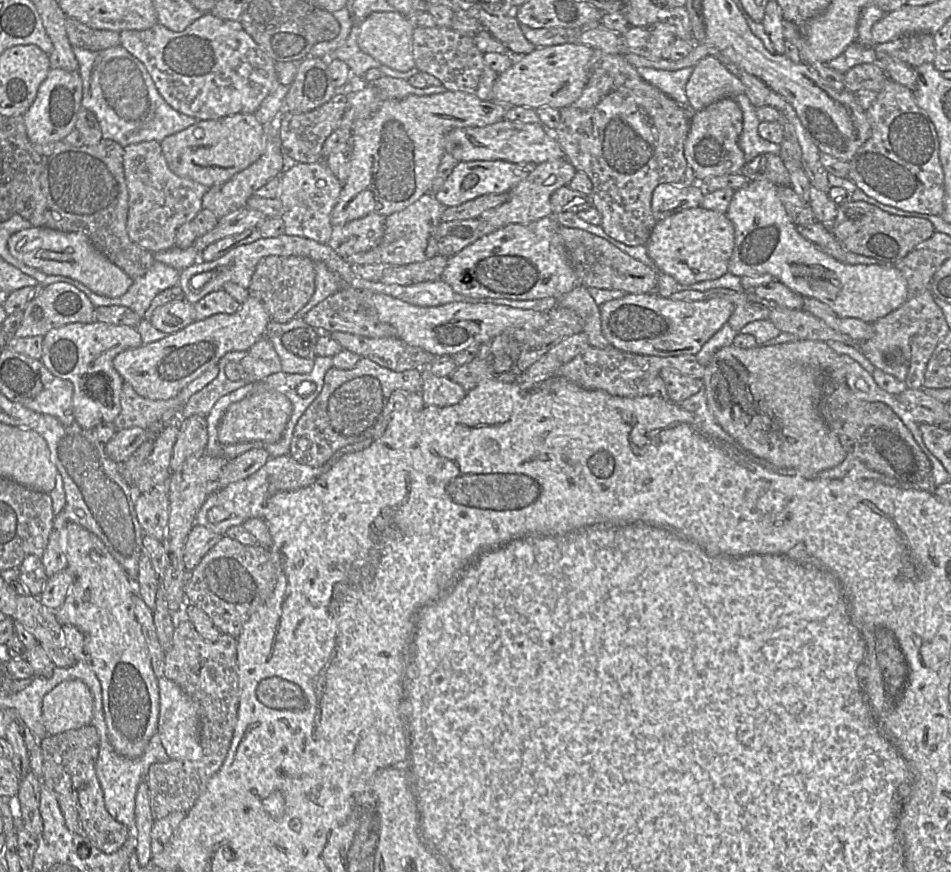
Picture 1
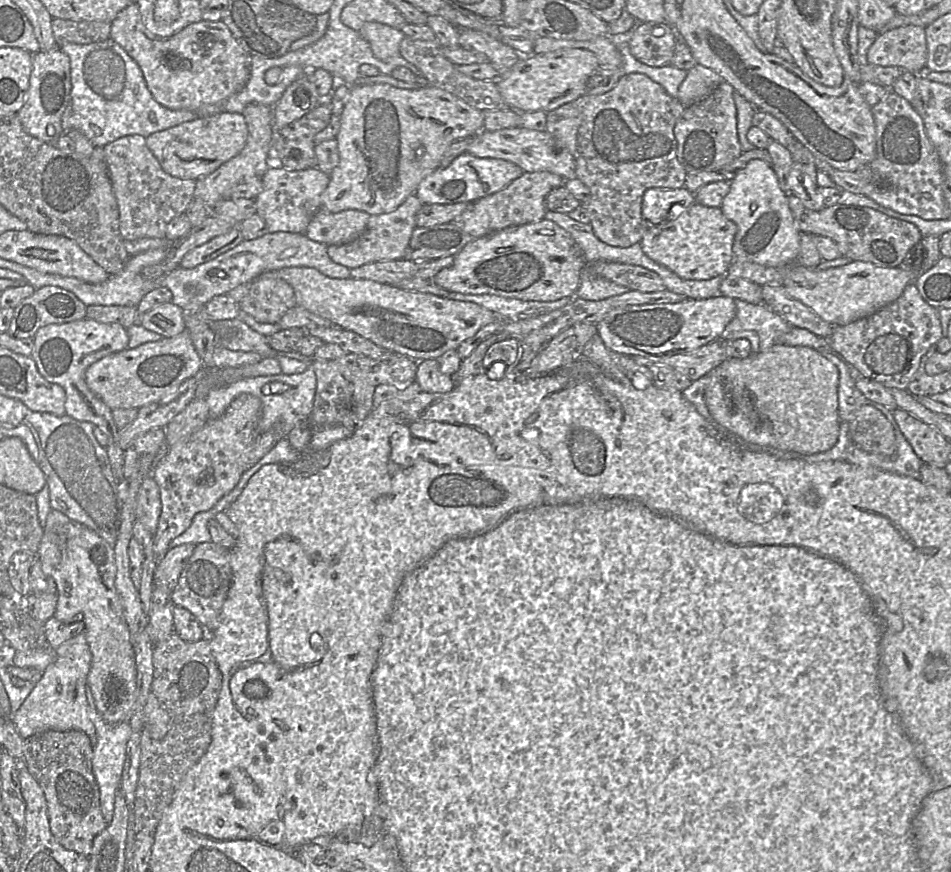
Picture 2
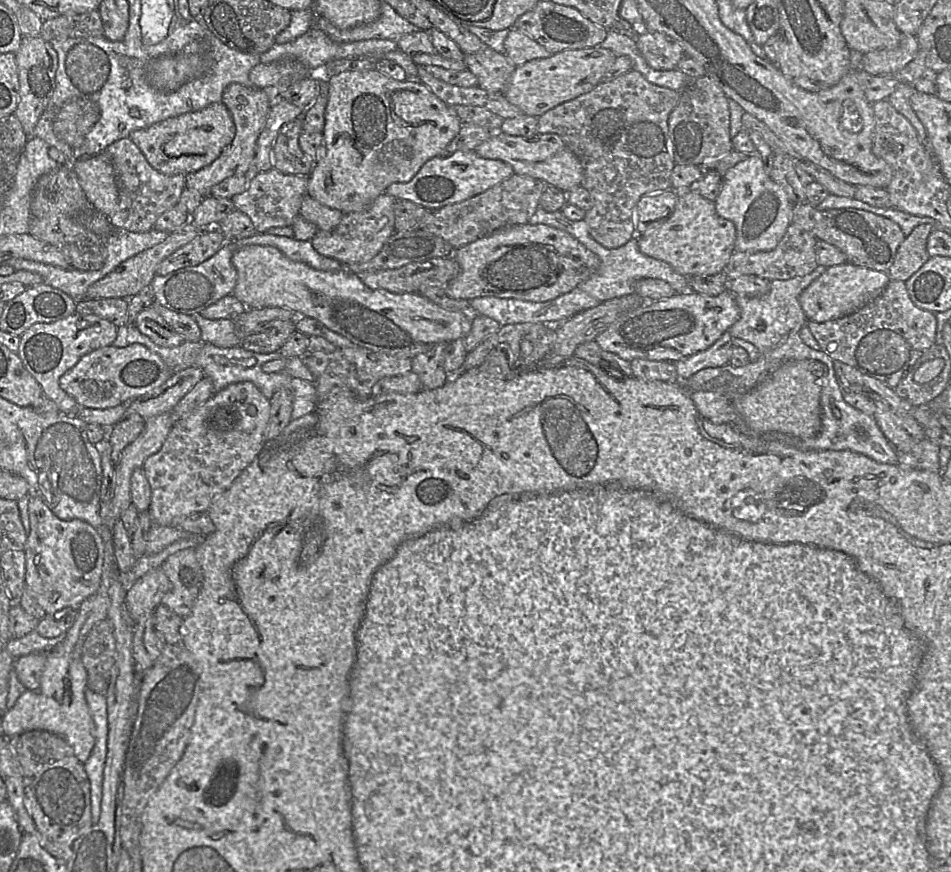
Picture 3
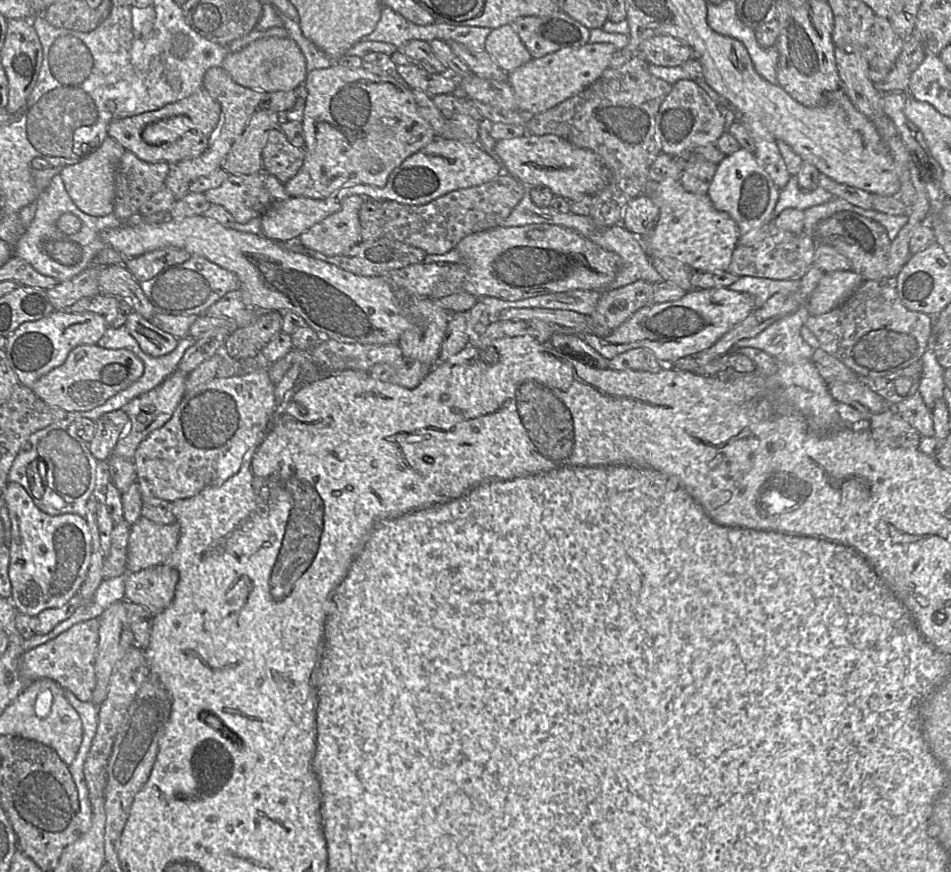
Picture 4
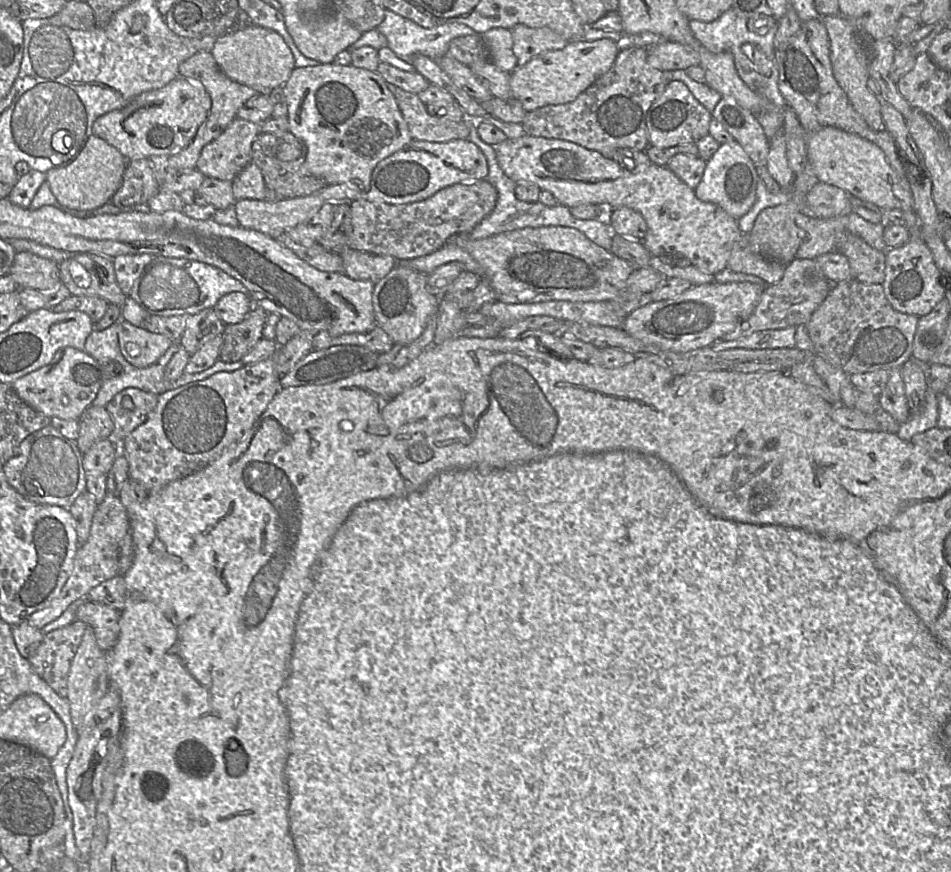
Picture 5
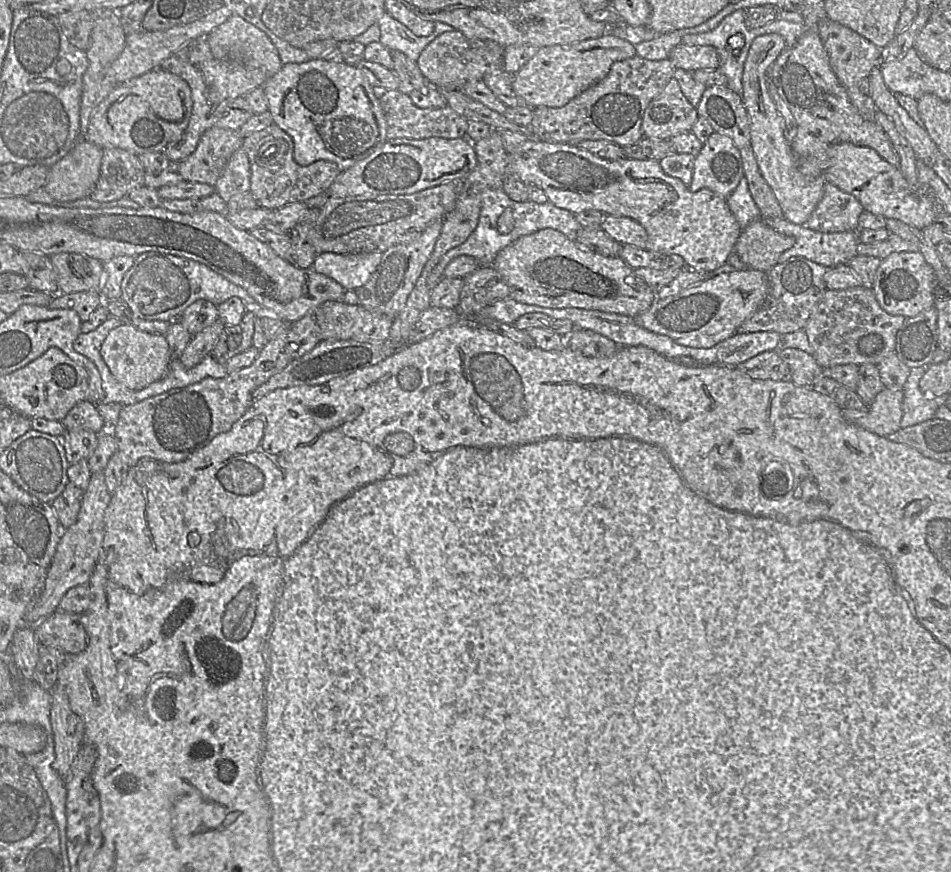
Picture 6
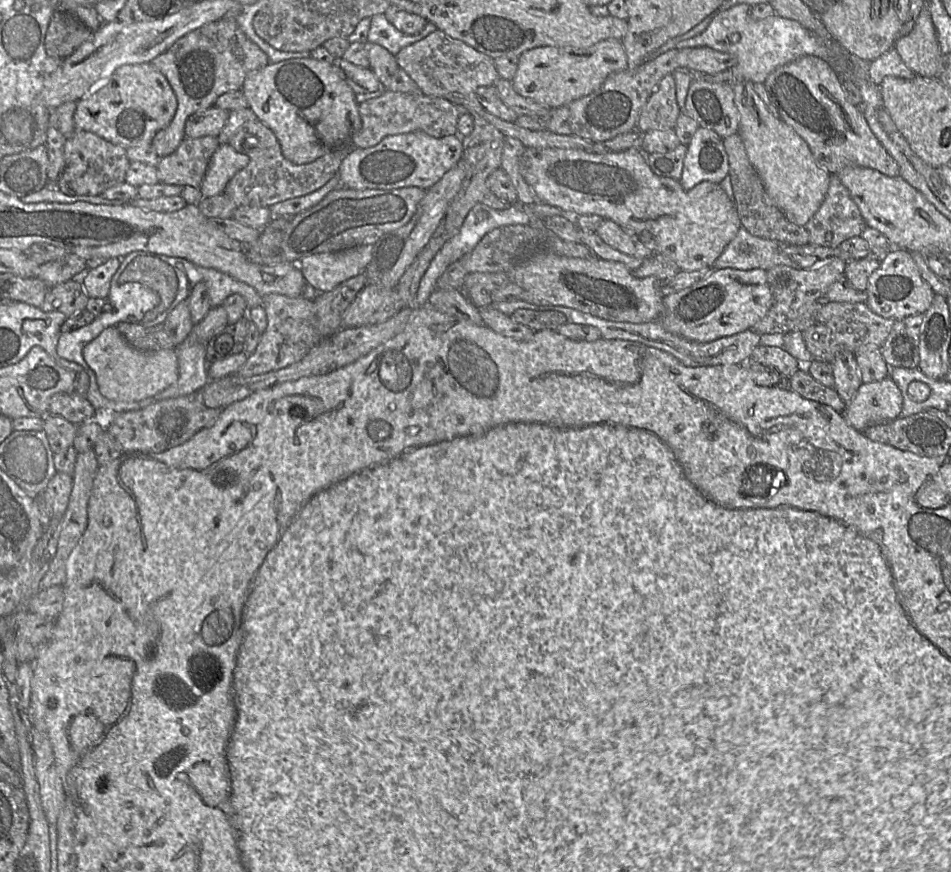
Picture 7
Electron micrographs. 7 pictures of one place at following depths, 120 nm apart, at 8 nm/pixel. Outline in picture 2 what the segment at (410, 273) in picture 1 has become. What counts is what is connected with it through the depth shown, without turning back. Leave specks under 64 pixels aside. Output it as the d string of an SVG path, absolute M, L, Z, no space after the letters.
M454 256L432 260L426 263L414 276L398 283L397 287L446 298L448 291L437 285L436 276L441 270L451 267L454 260Z

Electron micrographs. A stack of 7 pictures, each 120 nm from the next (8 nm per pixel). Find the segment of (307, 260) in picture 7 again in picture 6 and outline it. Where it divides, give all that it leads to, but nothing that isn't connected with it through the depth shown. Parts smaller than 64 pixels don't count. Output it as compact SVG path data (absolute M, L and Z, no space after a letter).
M382 253L318 254L312 268L336 282L347 291L354 291L368 282L381 261Z

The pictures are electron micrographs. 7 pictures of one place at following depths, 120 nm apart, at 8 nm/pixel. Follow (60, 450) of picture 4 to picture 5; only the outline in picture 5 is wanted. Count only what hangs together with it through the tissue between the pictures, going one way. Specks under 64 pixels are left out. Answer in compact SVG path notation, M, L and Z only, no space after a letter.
M50 425L26 437L19 445L17 454L4 464L3 470L9 484L26 500L36 504L59 506L69 510L75 499L86 491L83 453L77 442L66 438Z

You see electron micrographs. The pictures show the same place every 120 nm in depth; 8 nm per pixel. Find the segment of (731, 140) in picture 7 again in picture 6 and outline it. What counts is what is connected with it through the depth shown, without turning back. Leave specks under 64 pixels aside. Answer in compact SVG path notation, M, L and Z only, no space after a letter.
M751 146L739 149L743 177L747 180L749 192L760 210L760 218L773 220L784 218L783 211L766 180L762 176Z

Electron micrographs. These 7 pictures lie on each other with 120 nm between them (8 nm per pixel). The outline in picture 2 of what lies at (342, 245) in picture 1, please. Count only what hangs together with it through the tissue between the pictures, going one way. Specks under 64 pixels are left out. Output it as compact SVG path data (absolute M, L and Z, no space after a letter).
M321 207L304 234L327 246L345 244L356 239L365 230L370 216L360 210L332 213Z

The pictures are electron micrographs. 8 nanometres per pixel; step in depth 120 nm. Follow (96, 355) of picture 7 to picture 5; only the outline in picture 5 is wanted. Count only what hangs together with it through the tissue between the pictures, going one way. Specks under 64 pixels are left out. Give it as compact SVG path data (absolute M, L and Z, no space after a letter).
M123 321L118 326L118 343L124 359L132 366L142 369L156 363L174 342L164 334L152 333L127 321Z

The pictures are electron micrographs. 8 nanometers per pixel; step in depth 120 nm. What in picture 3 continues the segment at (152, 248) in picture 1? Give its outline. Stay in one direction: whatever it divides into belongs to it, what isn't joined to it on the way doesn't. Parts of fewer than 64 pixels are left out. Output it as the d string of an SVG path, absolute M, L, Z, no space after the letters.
M129 137L118 139L103 152L112 162L118 189L117 209L112 216L107 216L111 225L115 229L133 232L152 230L157 219L179 203L181 194L186 188L185 175L167 175L153 168Z

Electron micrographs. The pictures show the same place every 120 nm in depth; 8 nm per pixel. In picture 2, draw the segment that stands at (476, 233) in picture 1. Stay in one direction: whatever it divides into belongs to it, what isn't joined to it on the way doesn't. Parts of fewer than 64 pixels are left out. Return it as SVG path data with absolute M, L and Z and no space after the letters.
M453 222L416 227L411 235L406 259L432 261L456 256L474 238Z

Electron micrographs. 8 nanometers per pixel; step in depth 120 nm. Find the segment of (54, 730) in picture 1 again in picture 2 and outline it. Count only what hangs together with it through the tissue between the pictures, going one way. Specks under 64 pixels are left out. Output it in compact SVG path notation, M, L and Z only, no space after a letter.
M83 631L64 642L53 650L53 653L55 659L43 671L40 679L19 709L9 716L9 721L13 724L17 733L24 739L47 730L79 730L84 732L95 746L96 730L89 717L86 695L87 677L91 669L91 652L86 641L85 632Z

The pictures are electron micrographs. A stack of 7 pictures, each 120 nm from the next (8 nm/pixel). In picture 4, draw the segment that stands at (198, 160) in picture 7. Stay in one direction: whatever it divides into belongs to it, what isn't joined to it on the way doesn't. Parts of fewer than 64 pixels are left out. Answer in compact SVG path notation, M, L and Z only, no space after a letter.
M258 109L241 136L232 145L221 168L230 175L250 175L263 171L262 151L270 130L279 127L282 114Z

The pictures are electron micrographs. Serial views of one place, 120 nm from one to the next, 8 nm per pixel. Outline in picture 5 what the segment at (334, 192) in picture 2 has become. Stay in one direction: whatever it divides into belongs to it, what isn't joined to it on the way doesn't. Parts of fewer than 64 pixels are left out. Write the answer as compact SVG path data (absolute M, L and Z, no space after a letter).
M320 63L317 66L295 67L287 82L281 87L284 100L287 105L287 119L289 131L300 139L305 145L305 171L326 182L326 185L342 184L356 185L359 190L367 192L370 188L371 174L375 166L386 157L405 148L414 139L412 138L408 125L399 109L396 98L389 89L389 83L376 71L370 71L364 68L358 68L333 64Z

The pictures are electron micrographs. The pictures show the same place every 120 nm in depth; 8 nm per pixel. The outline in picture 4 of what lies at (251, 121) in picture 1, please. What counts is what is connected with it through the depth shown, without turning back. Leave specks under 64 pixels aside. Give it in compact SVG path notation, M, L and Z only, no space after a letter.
M203 88L157 110L113 119L108 126L108 135L143 161L177 164L197 157L206 150L220 119L220 103Z

